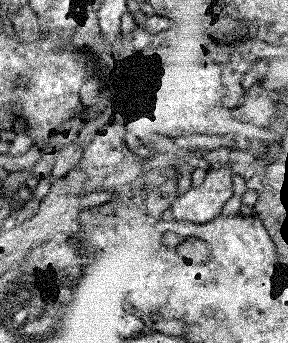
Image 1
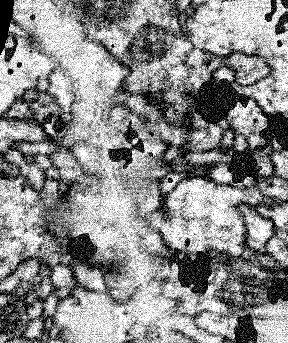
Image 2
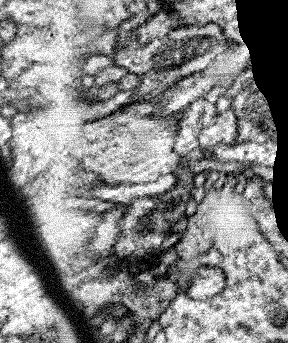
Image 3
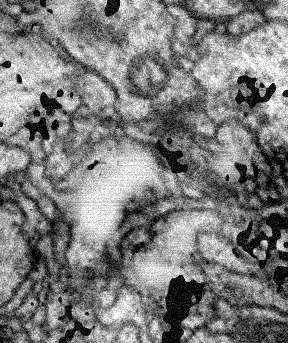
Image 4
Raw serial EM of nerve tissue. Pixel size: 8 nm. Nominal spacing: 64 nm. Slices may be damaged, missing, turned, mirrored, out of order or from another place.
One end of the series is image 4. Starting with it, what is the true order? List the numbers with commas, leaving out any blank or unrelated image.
4, 3, 2, 1

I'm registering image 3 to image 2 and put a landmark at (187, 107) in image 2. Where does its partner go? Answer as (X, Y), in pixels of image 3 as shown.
(145, 249)

